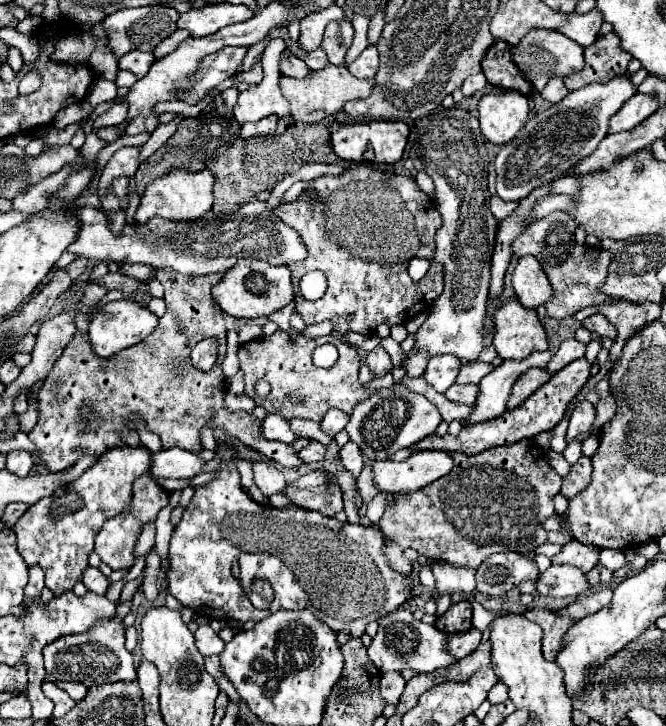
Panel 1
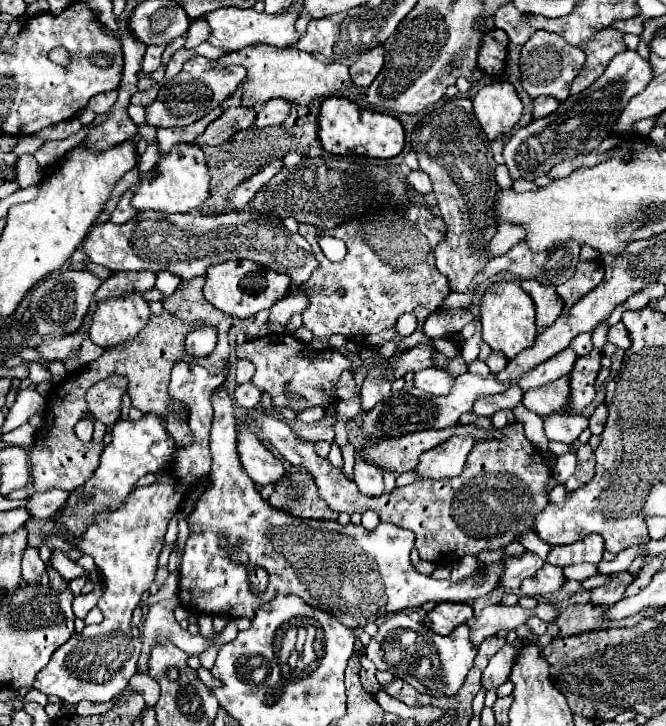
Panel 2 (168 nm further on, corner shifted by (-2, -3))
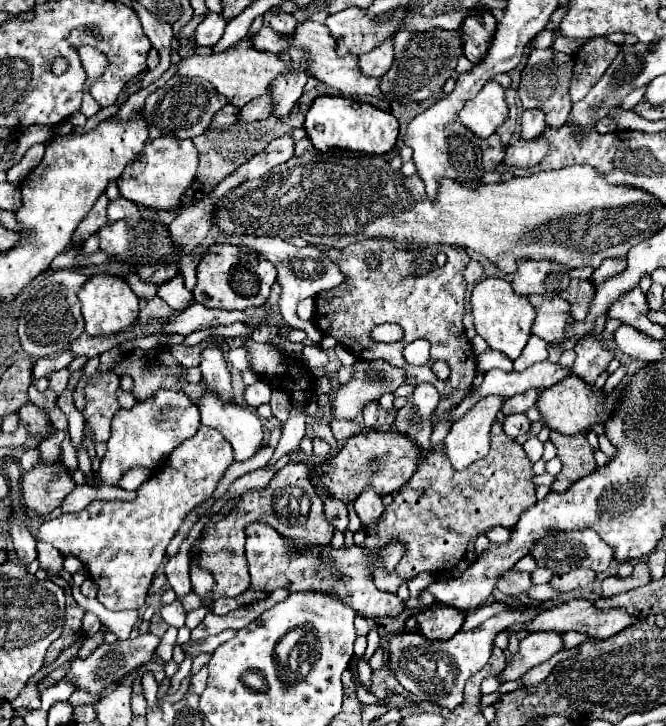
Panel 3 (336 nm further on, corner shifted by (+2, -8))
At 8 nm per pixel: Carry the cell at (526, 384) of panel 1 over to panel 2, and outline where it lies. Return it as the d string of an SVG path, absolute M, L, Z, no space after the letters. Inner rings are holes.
M566 375L546 387L526 391L522 403L530 411L534 411L542 417L548 417L554 413L566 413L568 403L570 403L570 377Z

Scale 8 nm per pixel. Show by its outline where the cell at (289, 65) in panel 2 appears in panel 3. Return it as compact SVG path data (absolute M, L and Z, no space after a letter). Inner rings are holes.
M244 40L236 42L234 46L230 46L222 54L190 56L190 58L182 58L178 62L178 74L180 76L208 80L236 108L242 108L246 102L266 94L270 84L286 72L290 72L288 62L284 62L280 56L268 56L268 52L256 52L254 48L248 48L248 44L244 44Z

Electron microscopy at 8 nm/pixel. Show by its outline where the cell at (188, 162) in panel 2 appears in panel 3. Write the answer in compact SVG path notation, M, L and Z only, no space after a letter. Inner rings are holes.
M172 136L152 140L144 146L142 156L132 164L128 164L128 168L124 170L118 182L120 196L152 210L174 210L182 204L182 198L192 188L192 182L196 178L196 166L198 166L198 152L192 140L178 140Z

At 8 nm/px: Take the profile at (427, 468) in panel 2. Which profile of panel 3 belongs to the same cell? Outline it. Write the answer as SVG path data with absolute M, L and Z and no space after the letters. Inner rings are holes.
M486 396L452 424L442 450L452 468L462 470L488 454L490 426L496 420L502 402L500 396Z

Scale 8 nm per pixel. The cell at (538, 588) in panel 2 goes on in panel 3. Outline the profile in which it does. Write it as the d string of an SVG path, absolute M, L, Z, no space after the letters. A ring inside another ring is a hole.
M508 572L508 576L500 578L498 590L508 596L520 596L526 594L532 586L532 576L528 572Z

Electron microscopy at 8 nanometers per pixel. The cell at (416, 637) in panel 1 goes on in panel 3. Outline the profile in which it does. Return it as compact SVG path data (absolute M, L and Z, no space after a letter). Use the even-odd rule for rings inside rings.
M532 608L528 612L522 612L522 610L502 612L502 614L488 618L486 622L482 622L480 626L472 630L458 632L450 640L428 640L414 632L396 632L396 634L388 634L386 636L388 644L380 648L386 654L388 668L392 670L396 680L406 688L406 692L414 694L418 700L432 702L440 708L452 710L458 704L462 704L462 690L464 690L468 676L484 668L484 664L488 662L492 646L494 646L494 636L498 632L508 630L516 622L532 620L538 612L540 612L538 608Z

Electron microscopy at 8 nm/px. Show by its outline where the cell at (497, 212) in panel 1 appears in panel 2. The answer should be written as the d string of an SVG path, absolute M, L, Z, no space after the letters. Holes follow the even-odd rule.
M498 165L494 173L495 181L498 183L501 189L508 189L512 187L512 179L509 175L509 171L505 165Z

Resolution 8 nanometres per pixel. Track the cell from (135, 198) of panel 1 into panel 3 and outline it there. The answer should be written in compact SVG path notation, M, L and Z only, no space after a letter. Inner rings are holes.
M230 104L228 106L224 106L216 116L214 116L214 120L212 120L212 124L210 124L210 128L218 128L218 126L228 126L228 124L232 124L232 122L236 122L236 108L232 108Z

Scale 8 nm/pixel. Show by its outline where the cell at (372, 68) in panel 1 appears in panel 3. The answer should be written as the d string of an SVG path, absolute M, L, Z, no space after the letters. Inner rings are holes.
M386 40L384 44L380 44L378 48L374 48L372 52L364 54L364 56L358 56L358 62L360 62L360 72L364 76L370 76L370 78L380 78L384 76L384 72L388 72L388 68L392 66L392 40Z

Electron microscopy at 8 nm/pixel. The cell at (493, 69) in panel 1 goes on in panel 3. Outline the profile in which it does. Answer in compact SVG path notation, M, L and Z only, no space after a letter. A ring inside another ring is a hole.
M480 12L480 16L468 16L468 20L464 20L464 54L472 64L480 64L486 56L496 26L498 22L490 12Z

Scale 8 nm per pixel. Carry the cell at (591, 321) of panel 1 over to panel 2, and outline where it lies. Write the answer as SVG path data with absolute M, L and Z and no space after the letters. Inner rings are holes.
M618 321L618 323L610 329L610 333L608 333L608 341L614 343L616 347L620 347L620 349L628 349L628 347L632 345L630 339L628 339L628 329L624 327L622 321Z

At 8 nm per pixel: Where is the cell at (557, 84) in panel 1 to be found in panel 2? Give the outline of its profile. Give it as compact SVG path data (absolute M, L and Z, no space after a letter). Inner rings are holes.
M536 97L532 101L532 105L534 105L534 109L532 109L534 119L540 119L544 115L550 115L552 111L558 109L558 101L554 97Z

